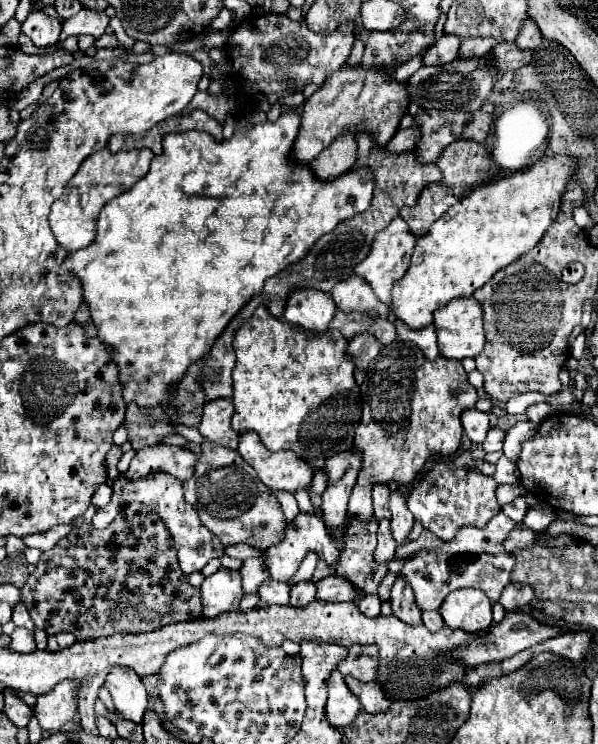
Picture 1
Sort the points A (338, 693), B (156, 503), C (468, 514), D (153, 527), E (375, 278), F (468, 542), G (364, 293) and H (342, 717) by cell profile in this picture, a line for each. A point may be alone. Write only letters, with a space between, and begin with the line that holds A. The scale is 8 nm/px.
A H
B
C
D
E
F
G

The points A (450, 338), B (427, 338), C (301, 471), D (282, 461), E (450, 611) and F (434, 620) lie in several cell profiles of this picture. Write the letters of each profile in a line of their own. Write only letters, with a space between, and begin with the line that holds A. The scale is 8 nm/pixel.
A
B
C D
E
F

